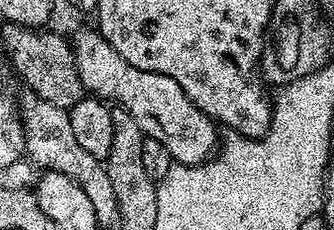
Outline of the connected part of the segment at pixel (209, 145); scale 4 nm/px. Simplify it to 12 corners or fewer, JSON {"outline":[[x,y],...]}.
{"outline":[[95,30],[73,49],[84,89],[129,110],[174,163],[206,164],[216,121],[173,78],[137,70]]}

